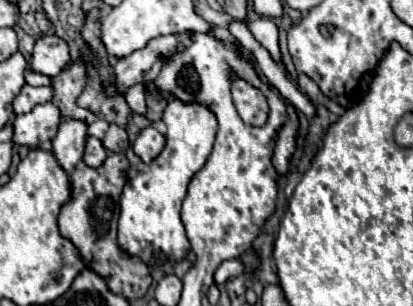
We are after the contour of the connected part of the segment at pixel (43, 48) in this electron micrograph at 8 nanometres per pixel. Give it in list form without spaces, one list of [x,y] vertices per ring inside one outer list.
[[[43,35],[37,39],[35,49],[33,49],[33,59],[31,59],[33,71],[55,77],[67,67],[69,61],[71,61],[69,45],[61,37]]]

